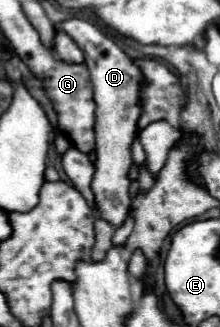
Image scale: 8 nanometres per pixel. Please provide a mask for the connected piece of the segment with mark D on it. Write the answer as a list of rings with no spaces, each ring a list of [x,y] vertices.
[[[71,18],[61,22],[61,30],[67,32],[77,46],[85,52],[85,64],[91,72],[91,84],[95,92],[95,134],[97,134],[97,160],[95,160],[95,176],[93,176],[93,192],[99,216],[113,226],[121,226],[131,208],[129,194],[129,168],[131,160],[131,144],[137,136],[137,122],[141,116],[141,84],[143,74],[133,64],[133,60],[97,26],[87,20]]]

